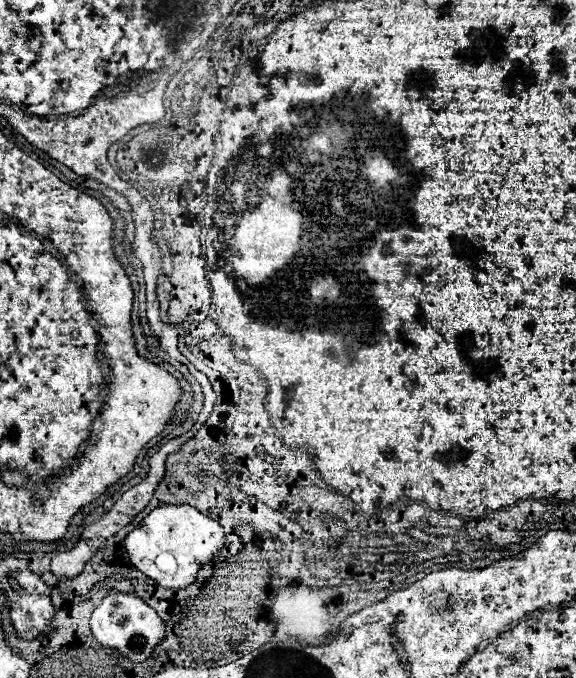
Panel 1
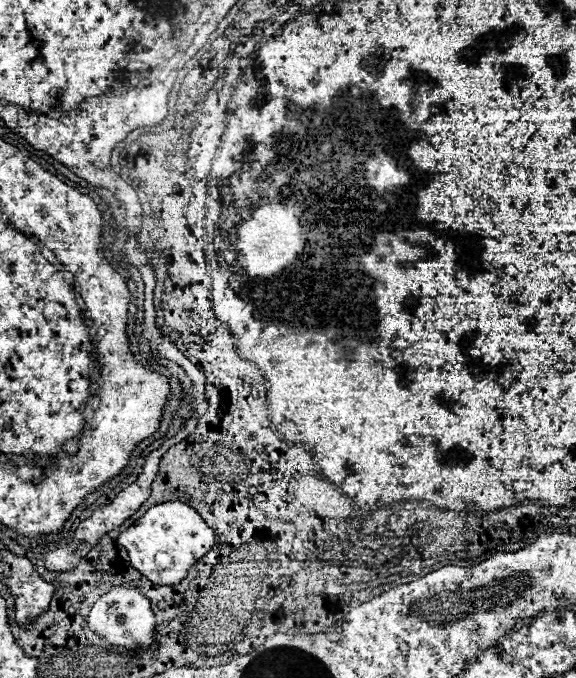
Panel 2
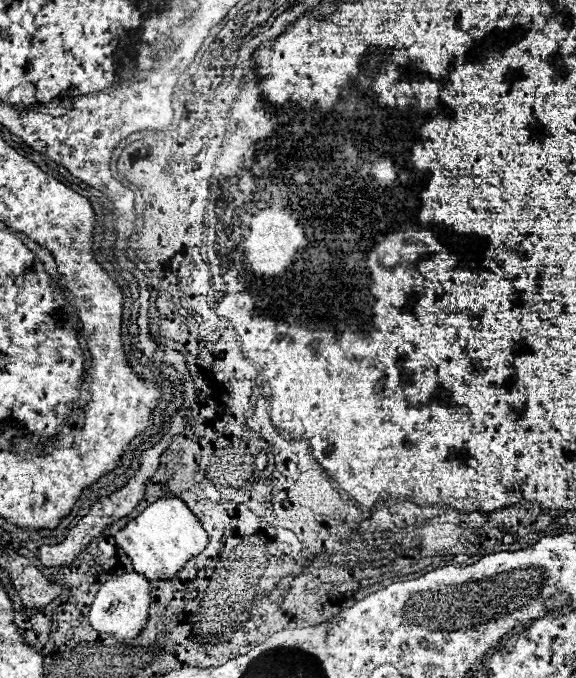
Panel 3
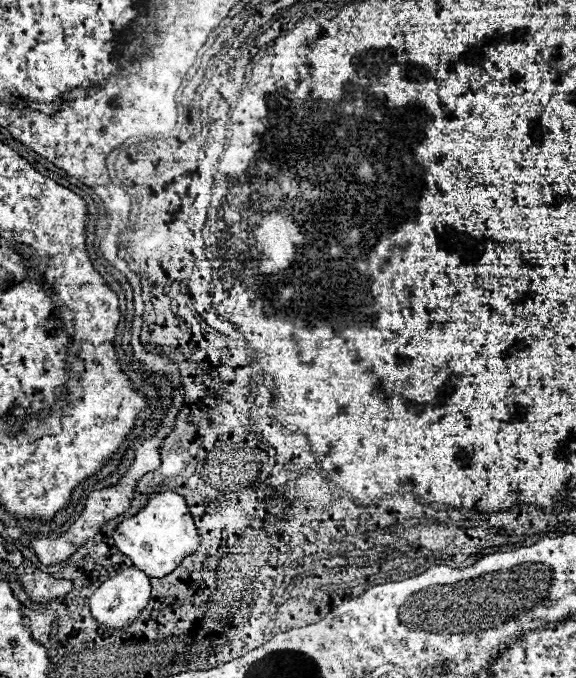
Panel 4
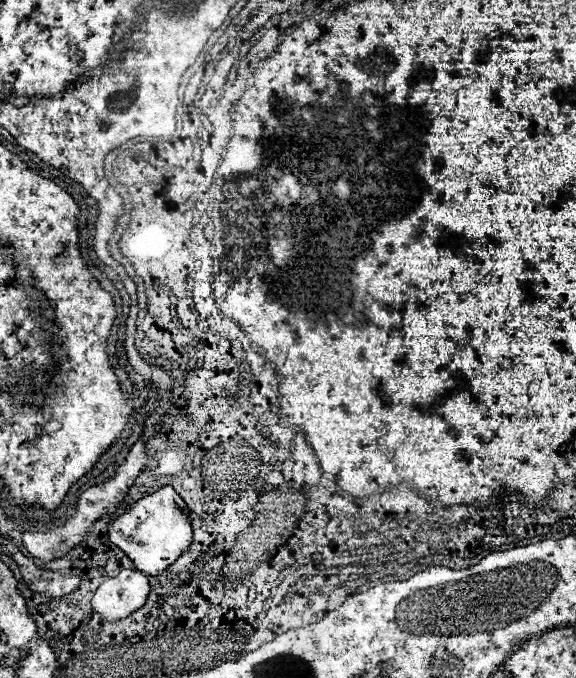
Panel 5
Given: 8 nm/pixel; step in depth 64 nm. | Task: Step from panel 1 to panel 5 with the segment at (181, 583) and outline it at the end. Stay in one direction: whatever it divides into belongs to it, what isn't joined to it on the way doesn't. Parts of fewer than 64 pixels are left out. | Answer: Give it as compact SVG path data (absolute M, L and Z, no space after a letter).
M164 486L158 492L138 500L122 516L114 518L108 538L136 564L140 572L160 576L192 544L192 524L188 520L186 502L174 492L172 486Z

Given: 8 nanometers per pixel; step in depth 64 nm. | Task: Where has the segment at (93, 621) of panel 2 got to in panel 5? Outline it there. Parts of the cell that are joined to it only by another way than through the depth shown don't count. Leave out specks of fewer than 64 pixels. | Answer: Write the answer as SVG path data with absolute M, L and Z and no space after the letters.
M122 570L118 576L108 578L92 596L92 610L108 622L128 618L132 612L146 604L150 594L148 576L138 570Z

